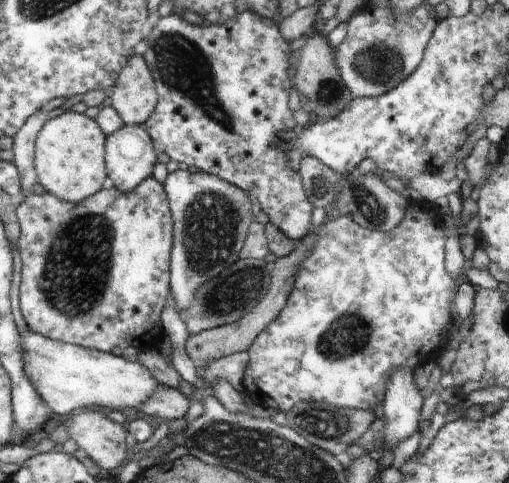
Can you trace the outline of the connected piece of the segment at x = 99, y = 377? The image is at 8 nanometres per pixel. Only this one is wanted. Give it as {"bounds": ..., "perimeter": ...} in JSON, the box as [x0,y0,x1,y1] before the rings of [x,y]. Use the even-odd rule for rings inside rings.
{"bounds":[21,329,158,414],"perimeter":[[[26,329],[21,342],[23,371],[36,392],[56,414],[72,414],[76,408],[99,406],[102,410],[141,408],[158,386],[153,374],[138,361],[129,362],[112,353],[46,338]]]}

